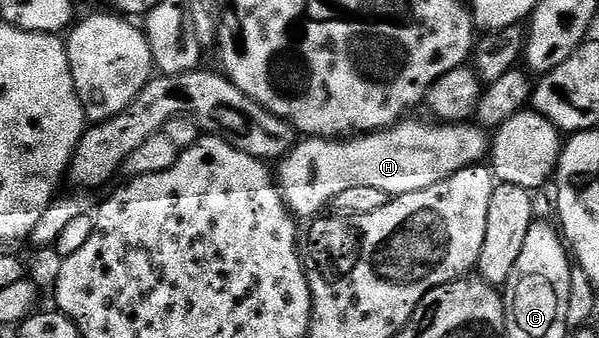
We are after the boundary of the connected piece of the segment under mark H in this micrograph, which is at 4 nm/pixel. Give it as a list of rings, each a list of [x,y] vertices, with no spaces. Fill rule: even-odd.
[[[404,118],[399,122],[392,125],[390,128],[381,128],[378,132],[369,132],[362,136],[353,136],[351,138],[345,138],[342,140],[322,140],[319,138],[304,138],[297,143],[296,147],[279,161],[278,167],[274,172],[274,179],[279,187],[282,198],[284,199],[284,205],[288,207],[289,212],[293,217],[301,218],[300,216],[312,216],[316,218],[321,215],[320,212],[323,208],[327,209],[334,198],[338,198],[338,194],[342,194],[346,190],[351,190],[358,186],[370,186],[373,190],[382,190],[389,198],[394,196],[401,196],[402,194],[414,194],[414,190],[426,190],[426,186],[434,186],[438,182],[442,182],[446,178],[450,178],[450,174],[454,174],[458,170],[463,168],[471,168],[479,165],[480,160],[489,155],[490,152],[490,136],[485,129],[477,126],[472,122],[465,122],[462,124],[445,124],[443,122],[428,122],[432,124],[423,124],[420,120],[408,120],[412,118]]]

